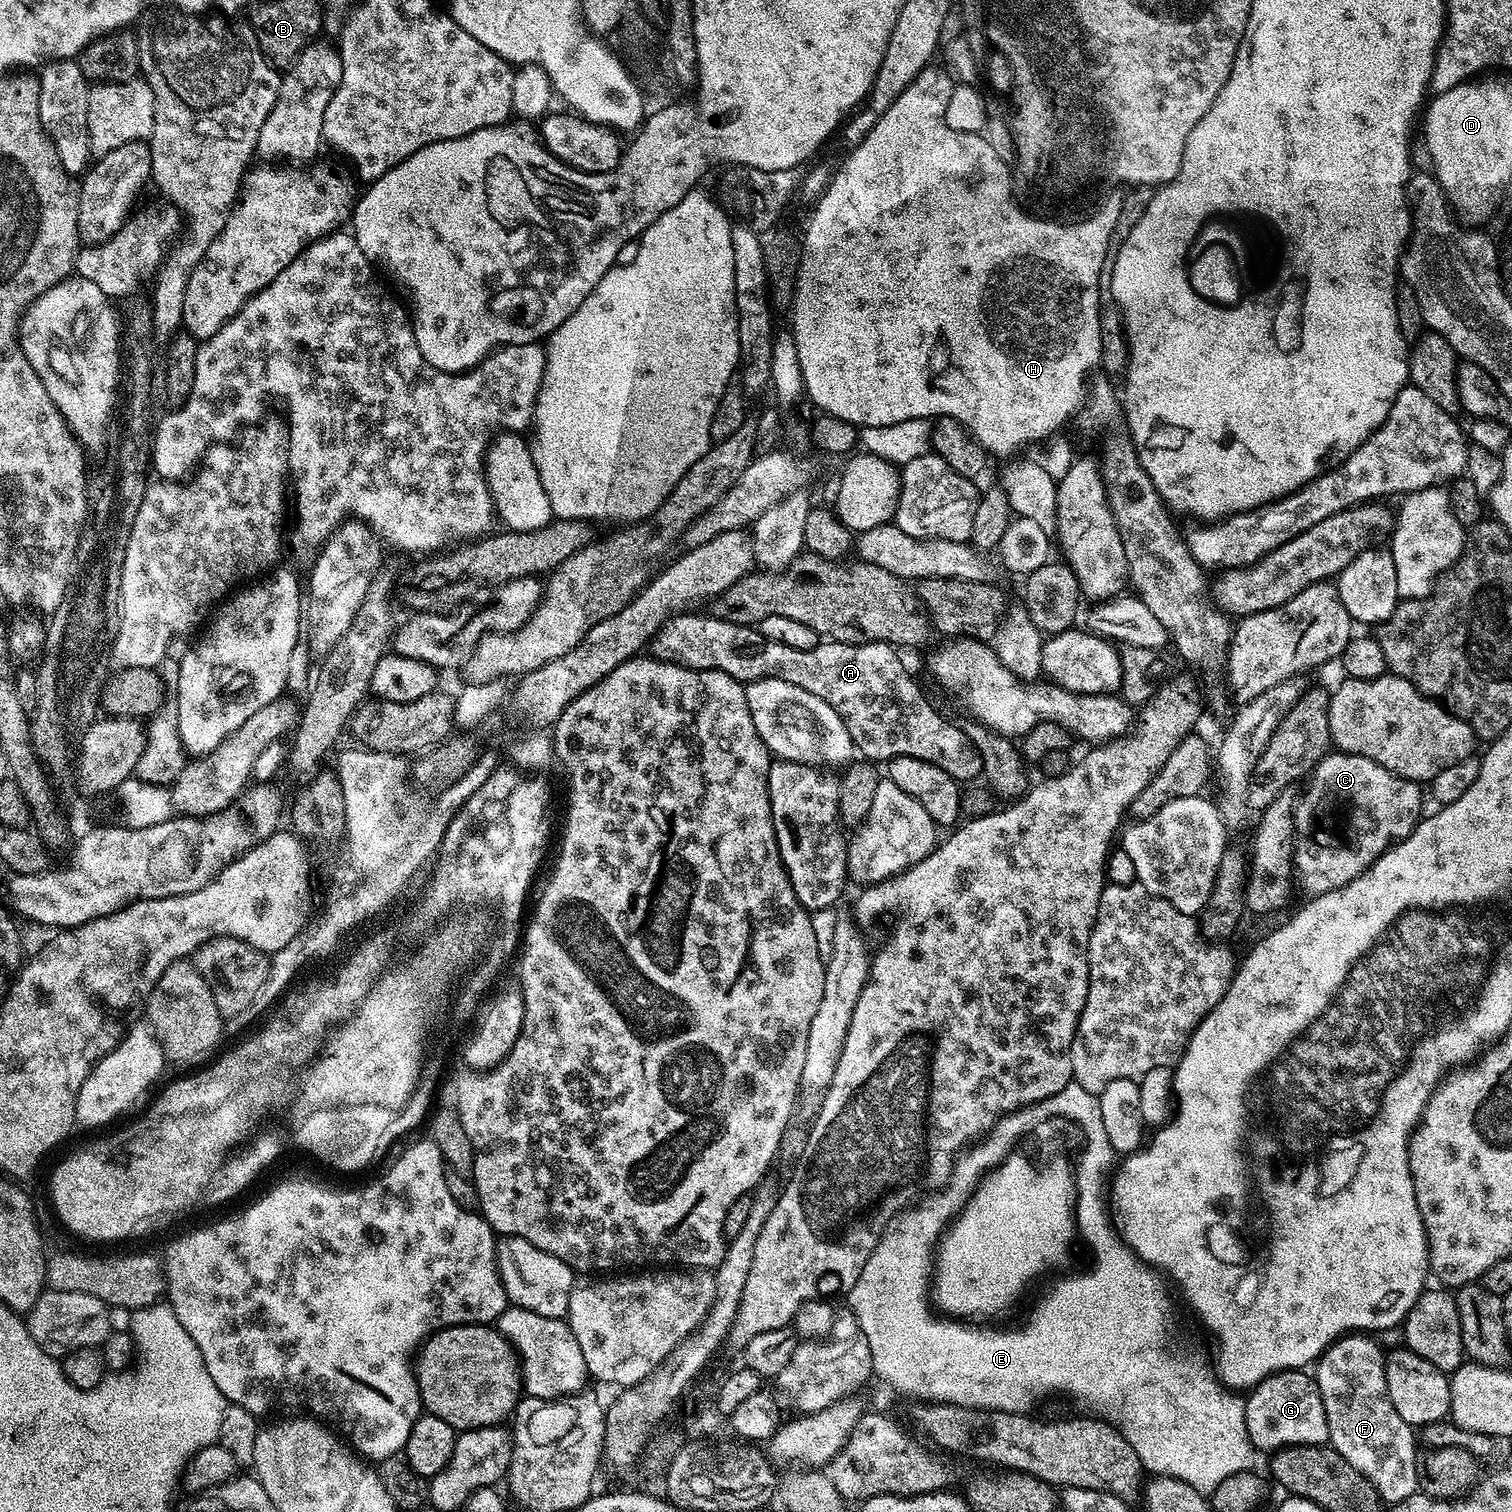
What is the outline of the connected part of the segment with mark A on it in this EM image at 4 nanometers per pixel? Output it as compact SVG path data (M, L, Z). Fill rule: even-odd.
M696 614L674 616L661 626L656 639L650 645L651 655L655 659L669 660L671 664L681 664L687 668L718 670L741 682L774 678L794 683L811 694L818 695L823 702L834 708L849 728L850 738L865 761L887 762L899 756L909 756L946 770L946 774L950 774L958 782L972 782L975 781L972 780L975 776L981 775L982 758L978 750L974 750L966 734L958 730L955 722L936 713L935 706L924 697L915 678L904 669L904 664L896 653L899 651L893 645L821 642L814 646L814 650L794 650L792 646L782 646L782 642L770 642L770 638L763 636L755 627L735 624L715 614L692 615Z

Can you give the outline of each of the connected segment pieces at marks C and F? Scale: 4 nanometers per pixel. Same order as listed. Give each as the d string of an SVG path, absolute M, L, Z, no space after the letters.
M1329 751L1316 763L1303 788L1304 793L1294 800L1290 820L1294 825L1294 872L1300 875L1300 884L1309 897L1338 890L1352 877L1360 876L1393 842L1409 836L1422 819L1420 807L1424 804L1424 796L1420 793L1421 785L1415 780L1395 776L1378 762L1358 754Z
M1349 1334L1340 1337L1325 1350L1315 1365L1317 1368L1316 1372L1314 1371L1314 1379L1322 1394L1322 1406L1326 1406L1328 1444L1376 1487L1385 1505L1391 1506L1417 1495L1418 1436L1413 1425L1405 1422L1402 1414L1394 1410L1394 1402L1390 1402L1384 1369L1386 1352L1372 1340L1375 1339L1368 1334Z

